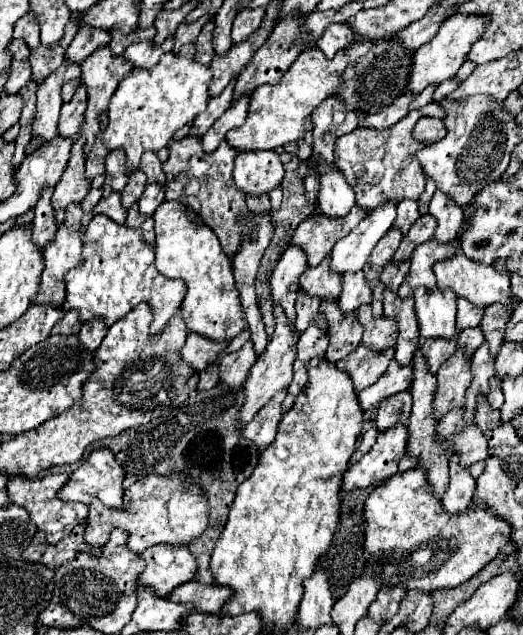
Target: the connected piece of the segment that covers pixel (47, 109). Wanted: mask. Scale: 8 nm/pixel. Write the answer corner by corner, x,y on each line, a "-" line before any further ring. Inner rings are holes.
62,62
60,68
56,68
40,86
38,86
38,108
36,118
32,124
32,136
40,136
46,142
58,134
58,114
62,106
60,88
64,82
72,78
80,78
82,68
74,66
74,62

